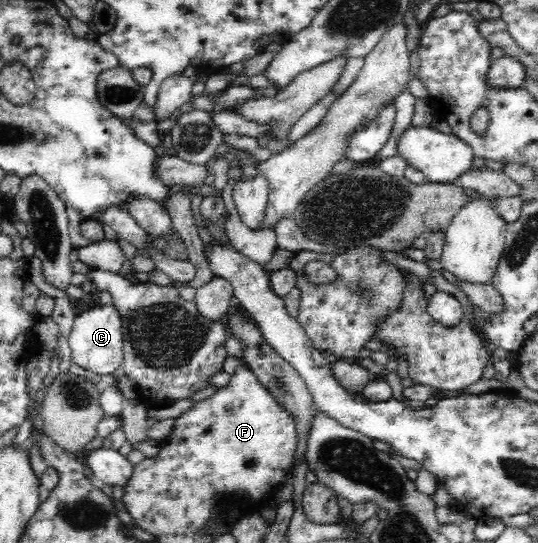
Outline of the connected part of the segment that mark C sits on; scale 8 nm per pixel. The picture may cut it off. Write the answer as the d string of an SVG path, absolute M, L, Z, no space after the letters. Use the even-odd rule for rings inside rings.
M113 304L94 306L74 319L67 336L71 348L71 361L91 373L103 376L106 381L111 380L124 358L122 336L121 316L115 306Z

